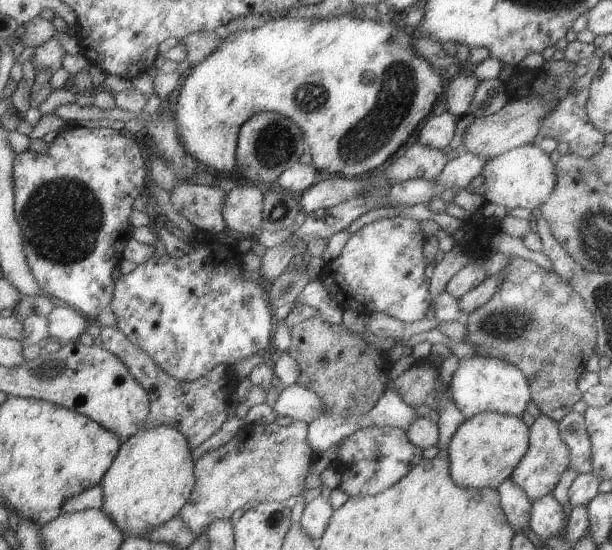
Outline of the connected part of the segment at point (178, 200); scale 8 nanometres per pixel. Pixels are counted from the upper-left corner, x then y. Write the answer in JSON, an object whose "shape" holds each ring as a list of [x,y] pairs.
{"shape":[[[183,182],[170,193],[173,207],[196,227],[216,237],[226,230],[222,215],[222,203],[226,193],[220,187]]]}

